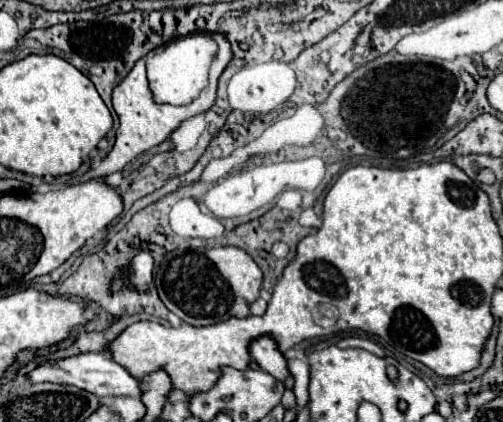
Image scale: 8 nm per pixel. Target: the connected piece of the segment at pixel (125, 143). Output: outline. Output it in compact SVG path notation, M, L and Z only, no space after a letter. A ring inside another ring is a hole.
M217 35L215 37L215 43L217 43L217 55L211 63L211 69L209 69L209 85L205 91L201 91L201 95L197 99L193 99L191 103L187 105L165 105L165 103L157 103L151 95L151 89L149 89L149 83L147 83L147 71L145 71L145 61L147 57L139 59L135 63L135 67L129 71L129 75L113 89L113 109L119 117L119 127L115 131L115 145L113 149L107 153L107 157L101 161L99 167L87 171L83 177L75 177L73 183L77 181L89 181L89 179L97 179L97 177L105 177L105 175L111 175L111 173L117 173L121 171L131 159L135 159L137 155L141 155L143 151L147 151L149 147L155 147L159 143L163 143L171 131L185 119L193 117L193 115L199 115L199 113L205 113L213 101L215 101L215 93L217 93L217 79L219 75L223 73L223 69L227 67L227 63L231 61L231 47L227 43L227 39L223 35Z

